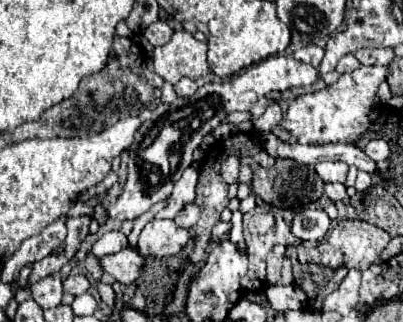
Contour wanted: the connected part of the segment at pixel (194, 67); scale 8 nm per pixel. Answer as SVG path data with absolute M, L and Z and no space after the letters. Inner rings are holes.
M175 31L169 43L155 47L153 63L155 71L173 85L181 77L199 79L209 73L207 45L187 31Z

